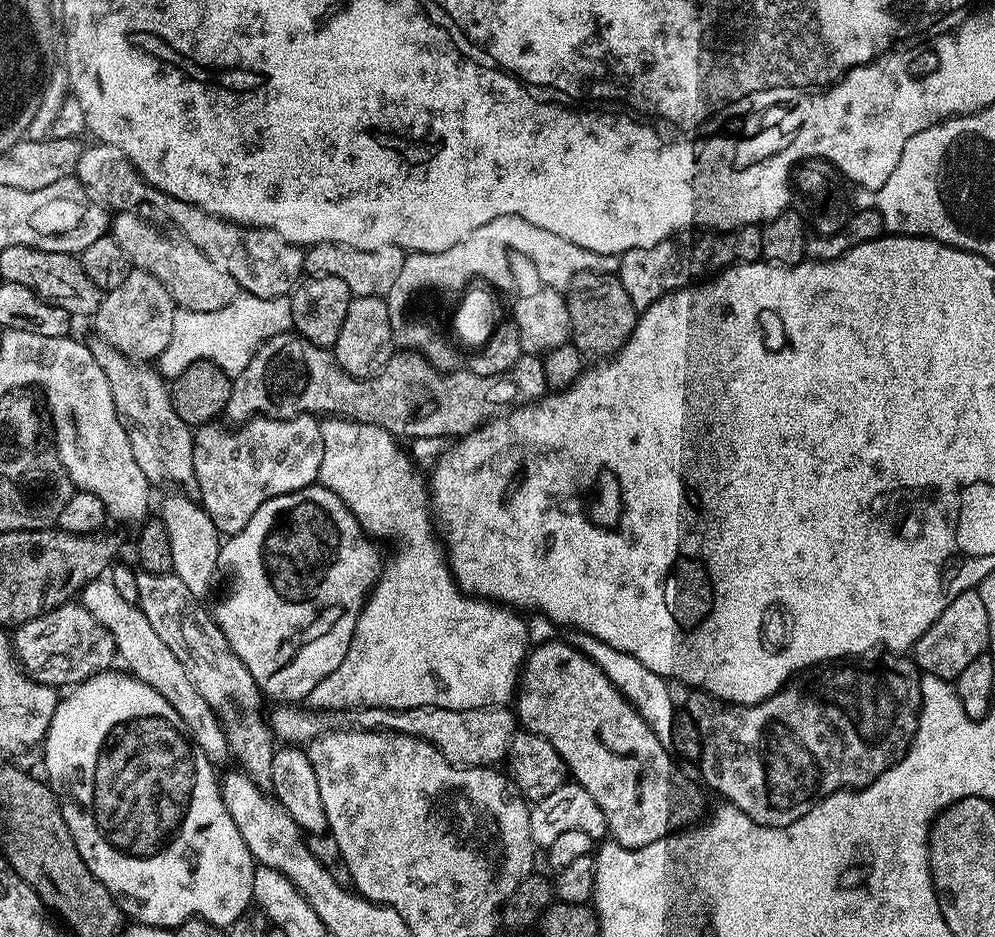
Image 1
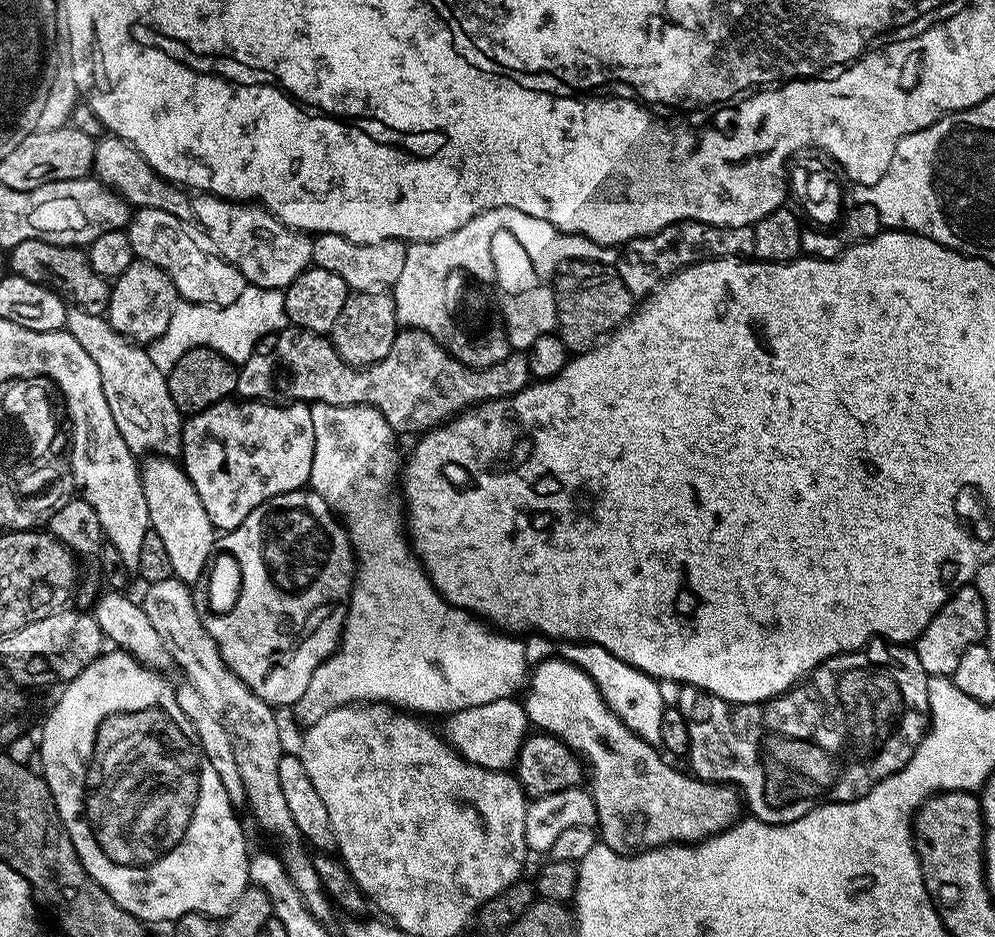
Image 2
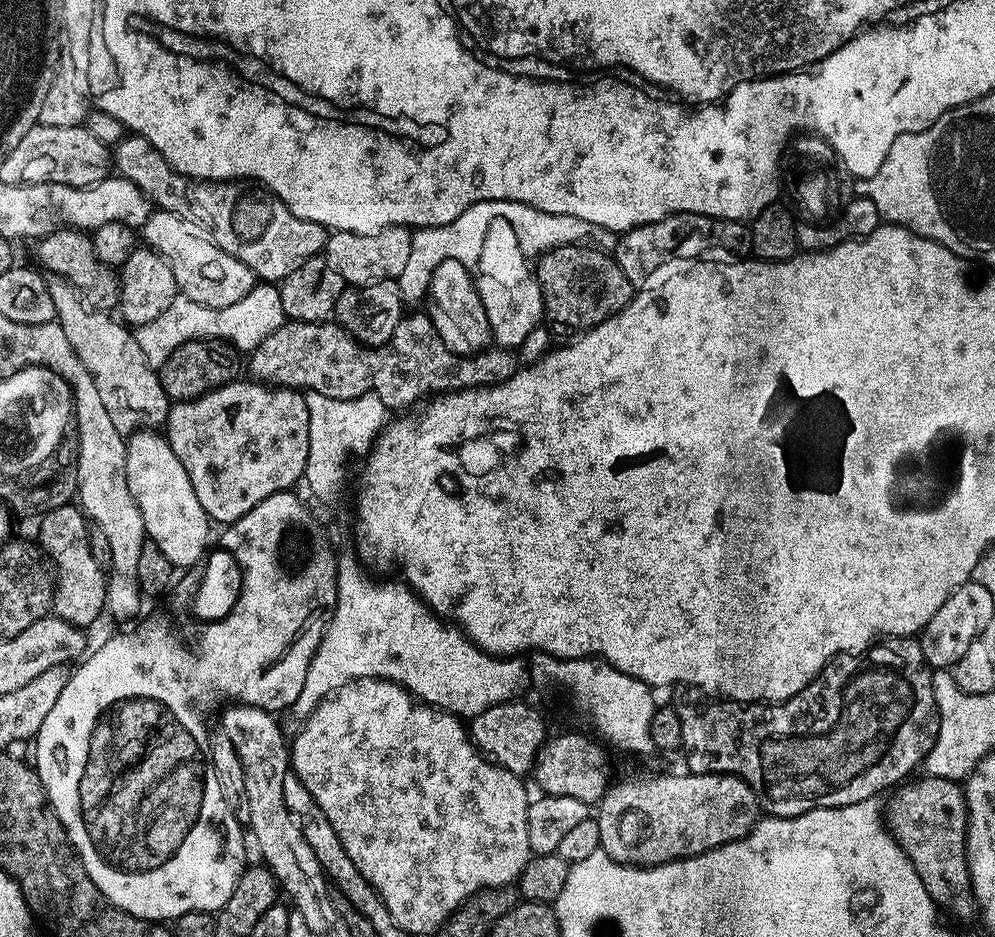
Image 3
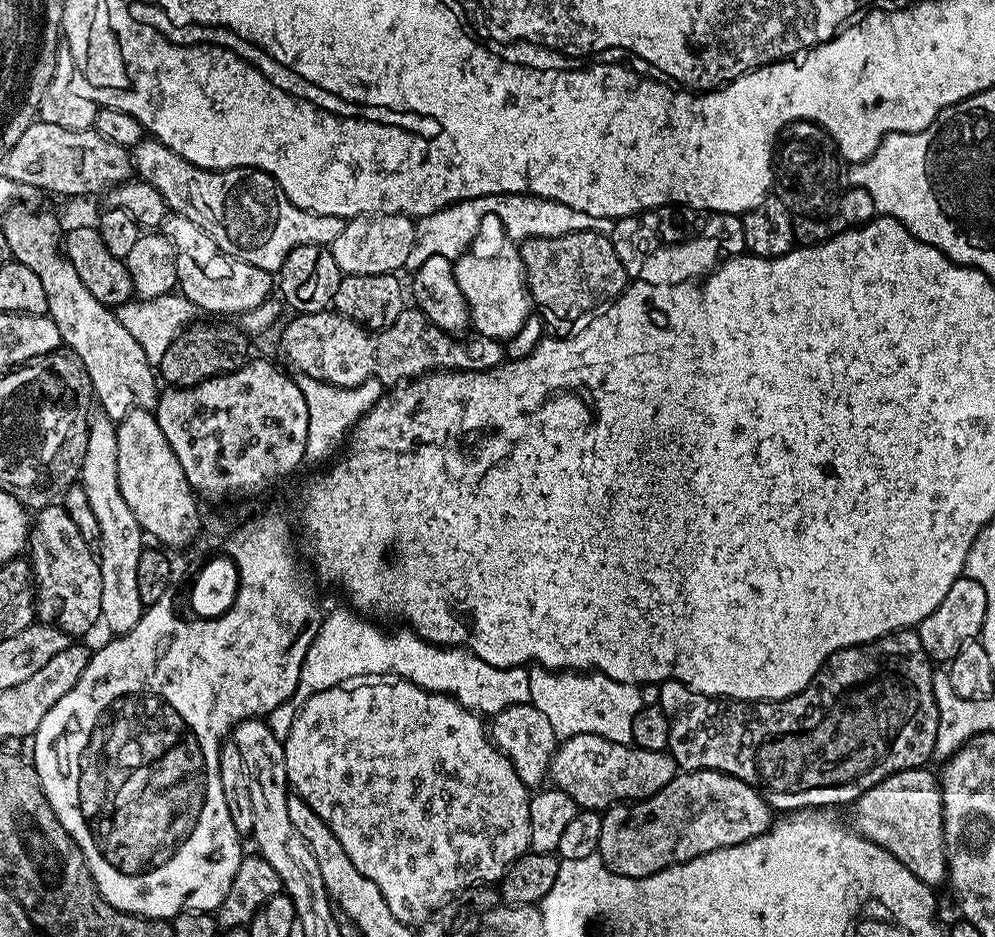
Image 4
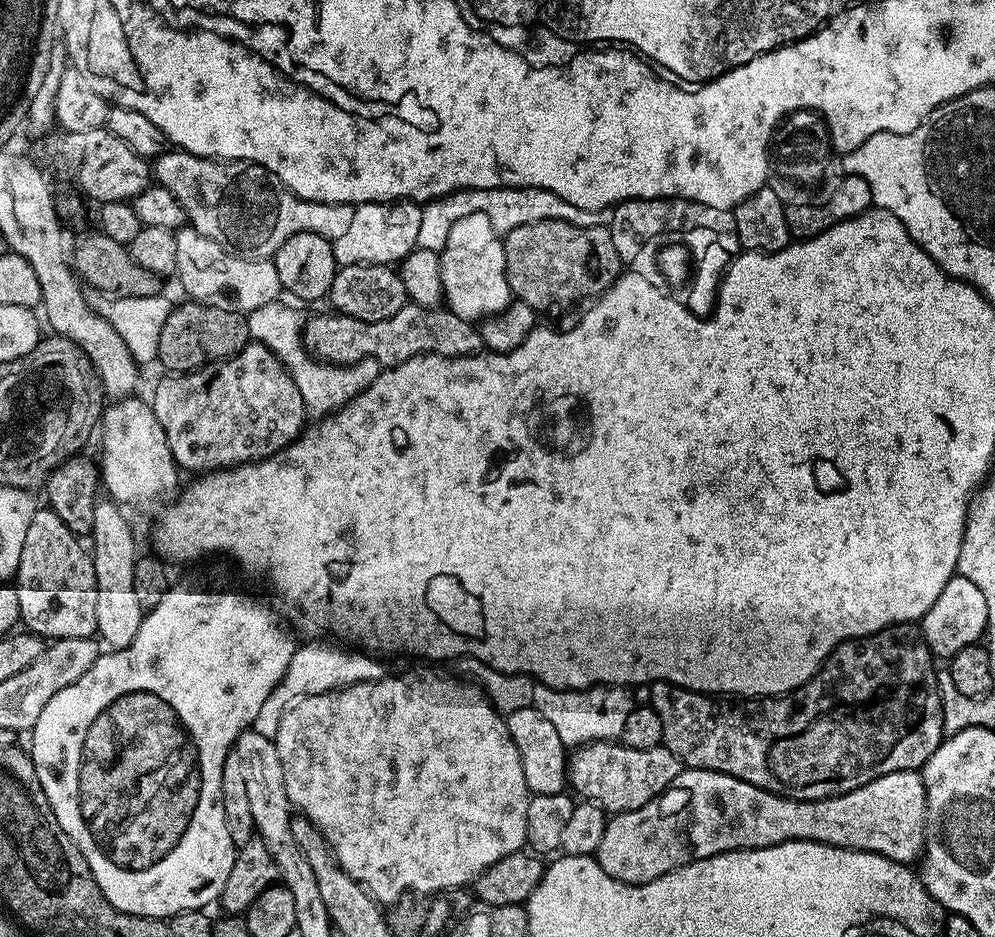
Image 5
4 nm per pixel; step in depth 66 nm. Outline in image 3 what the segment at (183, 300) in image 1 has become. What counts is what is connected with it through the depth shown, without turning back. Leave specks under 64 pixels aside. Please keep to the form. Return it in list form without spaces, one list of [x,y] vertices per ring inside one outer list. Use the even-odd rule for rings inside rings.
[[[153,211],[152,217],[144,223],[142,240],[147,247],[153,248],[167,262],[170,270],[174,270],[174,282],[179,295],[190,298],[202,306],[215,308],[234,306],[234,302],[238,302],[240,298],[246,298],[246,294],[250,294],[250,290],[258,283],[258,277],[252,273],[250,266],[246,266],[246,262],[238,262],[238,258],[226,254],[226,250],[222,250],[203,231],[197,230],[176,212]]]

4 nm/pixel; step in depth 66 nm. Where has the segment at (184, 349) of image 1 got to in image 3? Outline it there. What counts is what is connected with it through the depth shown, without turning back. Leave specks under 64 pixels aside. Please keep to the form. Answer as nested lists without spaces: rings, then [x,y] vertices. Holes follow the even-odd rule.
[[[260,282],[250,290],[250,294],[246,294],[246,298],[240,298],[238,302],[234,302],[234,306],[221,308],[202,306],[178,294],[174,302],[170,302],[170,306],[166,306],[166,310],[162,310],[162,314],[154,318],[154,322],[139,325],[134,335],[150,366],[159,370],[174,350],[192,340],[228,341],[241,353],[251,353],[253,348],[270,338],[270,334],[274,334],[274,330],[281,328],[285,322],[279,287],[272,282]]]

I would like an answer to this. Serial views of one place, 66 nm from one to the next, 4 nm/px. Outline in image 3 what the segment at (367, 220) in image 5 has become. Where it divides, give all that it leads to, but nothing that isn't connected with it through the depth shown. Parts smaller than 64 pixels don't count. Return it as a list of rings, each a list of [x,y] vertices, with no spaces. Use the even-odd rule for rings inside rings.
[[[399,226],[381,228],[379,232],[367,234],[333,231],[322,255],[324,261],[344,279],[345,285],[359,286],[372,284],[376,280],[396,280],[410,258],[411,245],[412,232]]]

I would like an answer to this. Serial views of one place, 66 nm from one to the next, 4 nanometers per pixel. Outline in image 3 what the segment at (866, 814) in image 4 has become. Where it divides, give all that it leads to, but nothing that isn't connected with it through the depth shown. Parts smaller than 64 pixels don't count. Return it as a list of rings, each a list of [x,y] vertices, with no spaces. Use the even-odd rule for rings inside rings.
[[[925,775],[923,779],[913,779],[911,782],[897,787],[891,793],[892,801],[886,804],[886,827],[898,842],[898,846],[902,846],[906,858],[910,858],[914,870],[918,870],[918,878],[922,878],[922,886],[926,886],[937,909],[944,911],[945,908],[950,915],[957,916],[960,920],[968,920],[971,916],[973,919],[977,915],[977,911],[976,899],[972,896],[972,883],[966,858],[968,807],[964,801],[964,789],[957,781],[947,780],[945,776]]]

